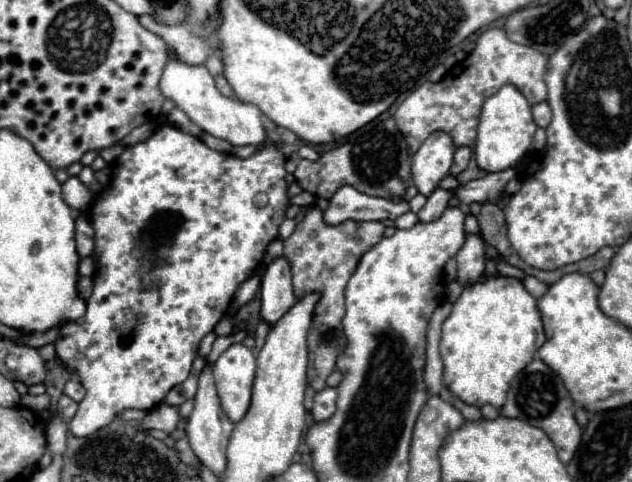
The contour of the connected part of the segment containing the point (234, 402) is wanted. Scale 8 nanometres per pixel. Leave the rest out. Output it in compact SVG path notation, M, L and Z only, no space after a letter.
M242 343L230 345L212 367L220 405L234 423L238 423L246 415L246 409L250 407L254 371L256 371L254 353Z

